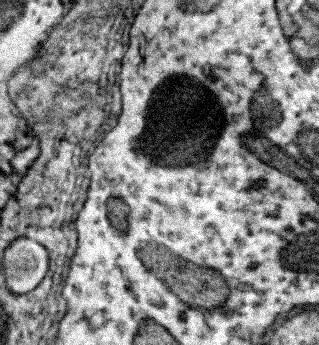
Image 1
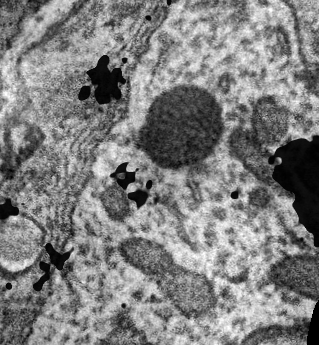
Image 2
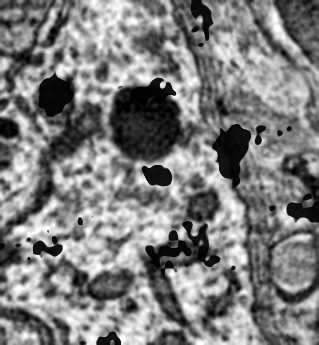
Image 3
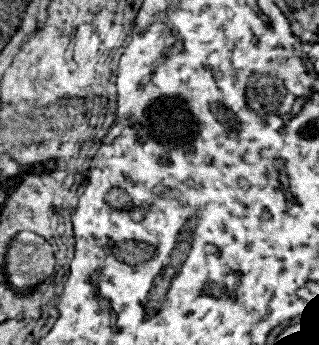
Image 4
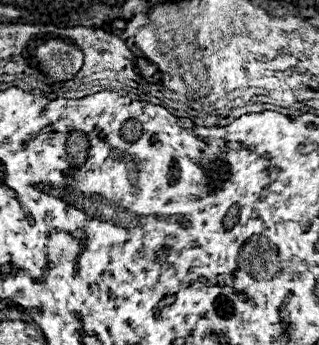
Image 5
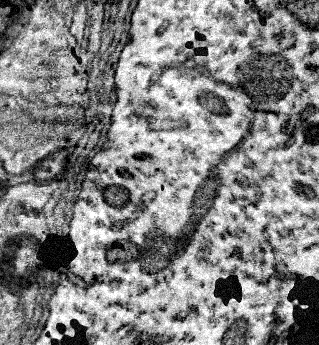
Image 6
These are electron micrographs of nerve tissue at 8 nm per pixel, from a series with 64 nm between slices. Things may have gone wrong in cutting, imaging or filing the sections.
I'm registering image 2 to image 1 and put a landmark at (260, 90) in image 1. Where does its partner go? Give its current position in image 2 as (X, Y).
(267, 105)

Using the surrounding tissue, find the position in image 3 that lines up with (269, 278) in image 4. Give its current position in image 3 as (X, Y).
(46, 278)

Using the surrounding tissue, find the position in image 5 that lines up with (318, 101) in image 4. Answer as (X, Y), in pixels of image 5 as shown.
(254, 310)

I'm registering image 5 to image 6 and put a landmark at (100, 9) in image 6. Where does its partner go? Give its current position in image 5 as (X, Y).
(307, 79)

